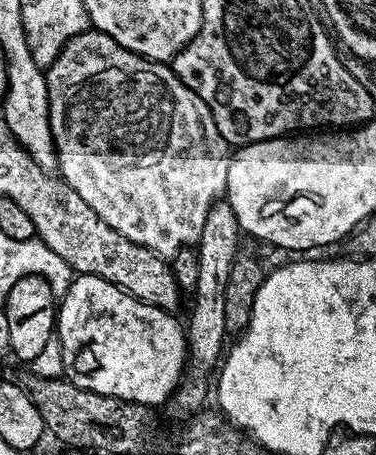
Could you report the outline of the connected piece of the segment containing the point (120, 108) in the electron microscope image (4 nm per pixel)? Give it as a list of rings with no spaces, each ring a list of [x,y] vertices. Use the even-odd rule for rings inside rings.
[[[86,29],[83,34],[76,34],[69,43],[62,48],[59,56],[45,70],[45,83],[49,97],[49,123],[51,136],[57,149],[57,170],[65,185],[69,186],[94,212],[104,220],[108,226],[127,236],[132,242],[139,243],[153,250],[166,260],[180,252],[184,246],[192,247],[200,243],[203,224],[209,215],[209,209],[226,193],[227,172],[229,171],[230,147],[223,140],[219,128],[213,123],[211,112],[191,88],[187,88],[177,79],[177,75],[164,62],[153,62],[150,58],[139,56],[127,48],[123,48],[111,36],[100,30]]]

